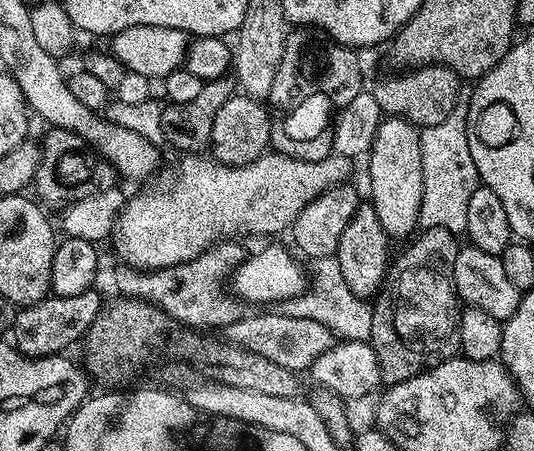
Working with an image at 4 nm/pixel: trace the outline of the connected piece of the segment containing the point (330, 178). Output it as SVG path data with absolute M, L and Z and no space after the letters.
M269 150L264 155L259 156L254 162L250 162L246 166L238 166L232 168L228 164L220 164L211 158L205 160L196 154L188 154L183 157L184 160L180 164L180 173L176 176L176 181L169 186L168 192L156 188L153 192L140 192L136 197L129 199L125 203L123 212L120 213L118 221L118 236L120 232L120 248L124 251L124 256L130 263L140 267L140 270L168 270L175 264L184 264L187 260L193 260L199 256L204 249L211 247L213 244L223 241L225 238L236 238L239 232L261 232L262 235L268 236L271 232L280 232L291 229L292 223L298 218L298 214L306 206L310 206L310 202L314 202L321 196L323 192L328 192L331 188L341 187L345 183L344 180L352 172L353 161L347 156L337 156L335 154L328 156L325 160L318 162L306 162L305 160L295 160L289 156L283 156L282 153L275 150Z

